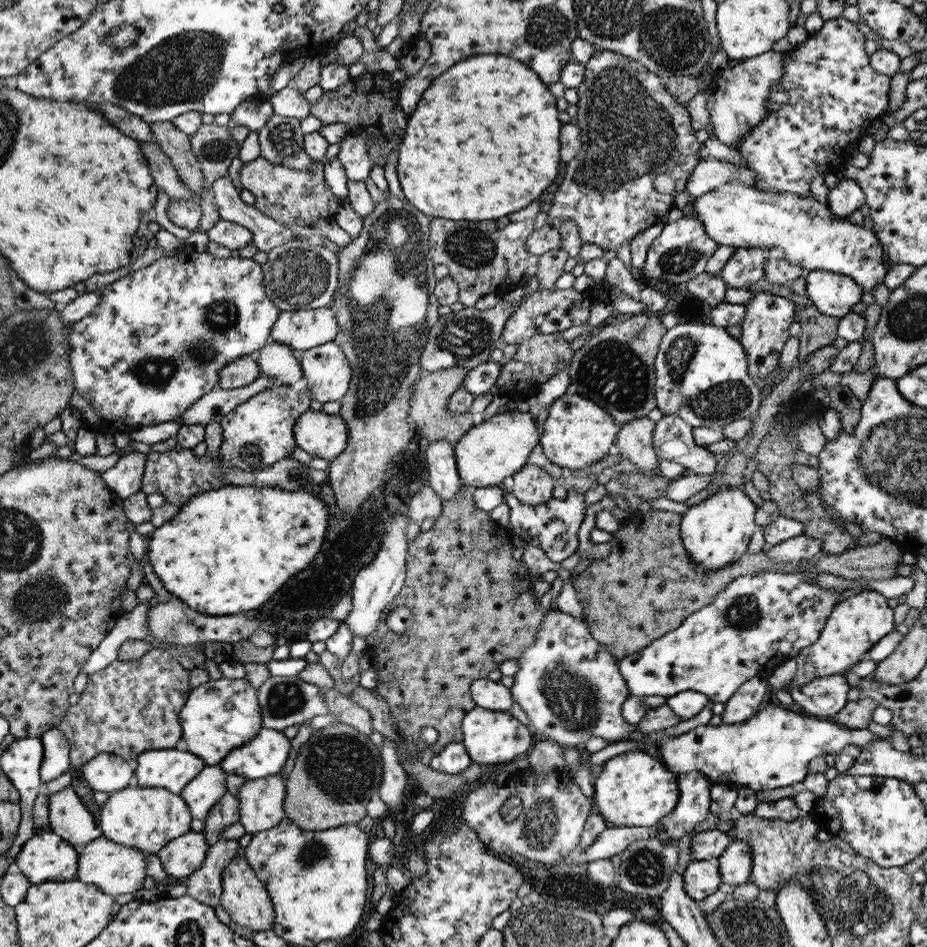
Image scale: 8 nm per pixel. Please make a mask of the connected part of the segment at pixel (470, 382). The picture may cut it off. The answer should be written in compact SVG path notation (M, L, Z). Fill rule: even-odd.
M495 355L484 364L471 368L465 374L461 388L476 395L488 392L494 394L501 370L502 365Z

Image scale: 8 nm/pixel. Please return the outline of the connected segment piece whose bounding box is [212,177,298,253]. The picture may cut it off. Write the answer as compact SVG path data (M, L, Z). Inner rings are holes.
M220 178L212 185L212 192L216 199L219 218L244 226L252 233L253 244L260 251L269 252L288 241L292 241L296 234L292 234L288 227L262 214L255 206L247 206L235 191L230 178Z

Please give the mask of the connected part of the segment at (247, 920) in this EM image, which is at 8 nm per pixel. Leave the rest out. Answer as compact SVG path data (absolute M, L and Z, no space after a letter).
M235 856L222 873L223 891L221 905L228 912L232 922L254 931L268 931L272 929L275 921L275 910L262 880L255 875L246 857Z

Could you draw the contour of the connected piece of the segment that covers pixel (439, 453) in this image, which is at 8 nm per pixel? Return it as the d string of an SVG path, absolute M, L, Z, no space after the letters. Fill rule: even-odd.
M444 439L429 444L425 452L429 485L442 499L452 498L463 486L458 476L455 452L452 444Z

